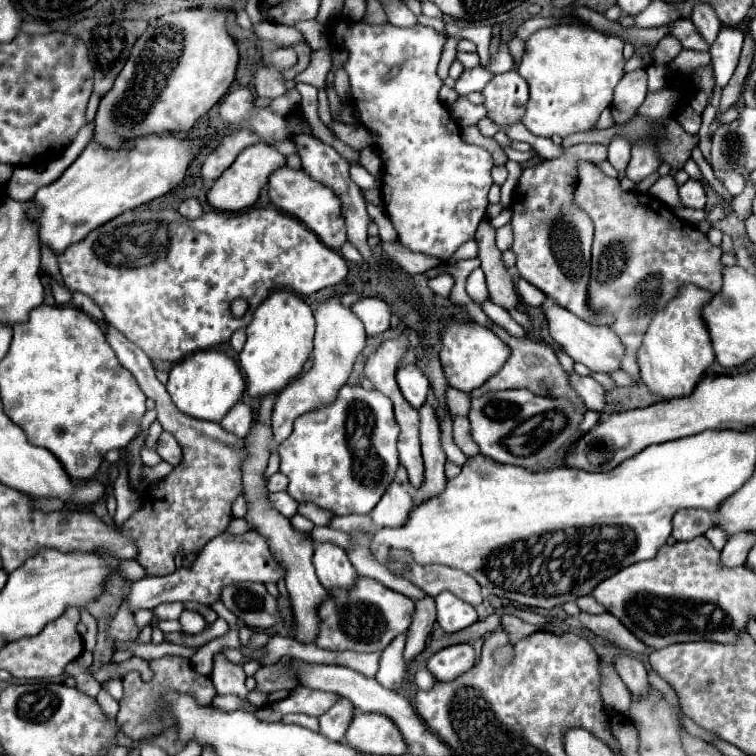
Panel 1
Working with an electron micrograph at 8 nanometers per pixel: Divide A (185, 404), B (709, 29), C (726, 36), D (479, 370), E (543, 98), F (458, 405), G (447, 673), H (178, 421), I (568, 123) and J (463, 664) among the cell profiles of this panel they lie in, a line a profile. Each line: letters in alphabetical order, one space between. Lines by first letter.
A
B
C
D
E I
F
G J
H

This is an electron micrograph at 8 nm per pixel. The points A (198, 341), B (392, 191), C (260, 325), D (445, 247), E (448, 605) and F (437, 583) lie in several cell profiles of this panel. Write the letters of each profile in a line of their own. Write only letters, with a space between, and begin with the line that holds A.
A
B D
C
E
F

